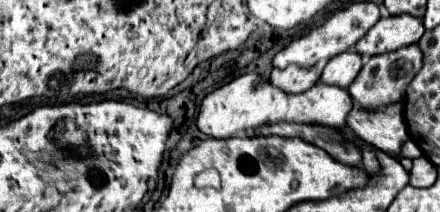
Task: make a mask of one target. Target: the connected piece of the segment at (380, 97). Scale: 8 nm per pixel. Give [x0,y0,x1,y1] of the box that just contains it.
[350,44,422,108]

